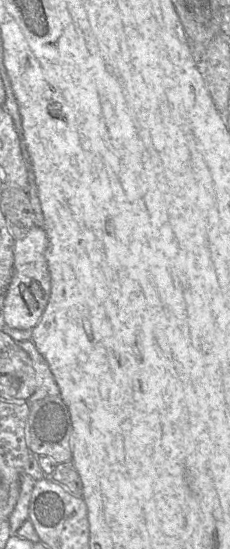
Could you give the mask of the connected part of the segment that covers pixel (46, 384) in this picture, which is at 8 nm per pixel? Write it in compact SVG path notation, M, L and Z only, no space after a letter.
M32 341L17 342L18 346L23 349L32 360L37 377L37 387L35 392L26 401L31 407L33 404L46 397L60 397L59 388L50 371L48 363L43 356L37 351Z

